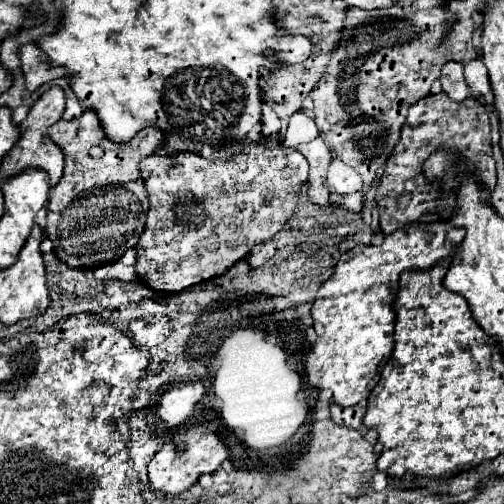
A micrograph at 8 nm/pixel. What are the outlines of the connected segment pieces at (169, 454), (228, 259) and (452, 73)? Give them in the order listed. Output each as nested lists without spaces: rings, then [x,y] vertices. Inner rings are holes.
[[[187,428],[175,434],[171,442],[163,444],[159,452],[155,452],[153,460],[149,462],[149,482],[155,490],[179,494],[193,486],[201,474],[215,472],[225,458],[227,448],[223,446],[223,442],[219,442],[219,438],[213,432],[209,432],[207,428]]]
[[[263,136],[261,142],[245,146],[245,152],[223,160],[207,160],[197,152],[177,152],[171,156],[155,154],[139,164],[151,208],[137,244],[137,274],[149,288],[179,292],[211,276],[219,276],[249,254],[255,244],[273,238],[293,216],[301,188],[307,182],[309,164],[301,152],[271,138]]]
[[[447,62],[441,70],[441,84],[443,84],[443,90],[455,100],[455,102],[461,102],[465,98],[471,96],[465,80],[463,80],[463,66],[459,62]]]

